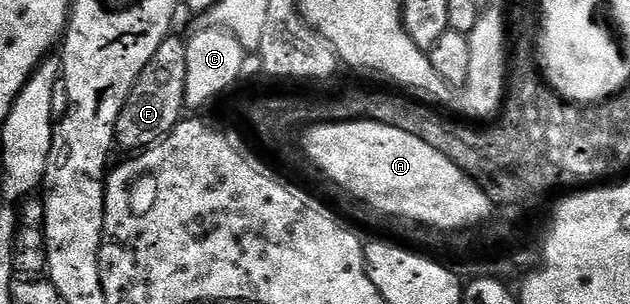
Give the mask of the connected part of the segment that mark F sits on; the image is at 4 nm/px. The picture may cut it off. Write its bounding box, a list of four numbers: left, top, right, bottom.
[115,34,187,153]

